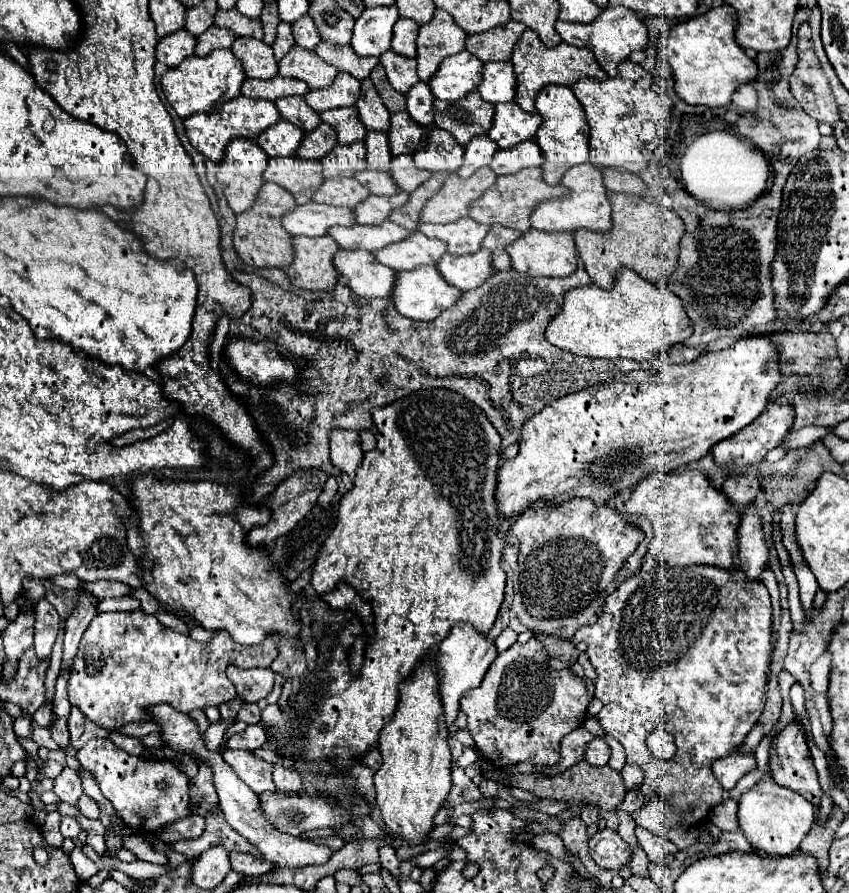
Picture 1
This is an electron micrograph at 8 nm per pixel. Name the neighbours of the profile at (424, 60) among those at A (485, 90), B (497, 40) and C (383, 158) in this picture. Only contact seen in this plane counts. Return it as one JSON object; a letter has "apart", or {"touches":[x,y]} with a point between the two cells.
{"A":"apart","B":{"touches":[464,41]},"C":"apart"}

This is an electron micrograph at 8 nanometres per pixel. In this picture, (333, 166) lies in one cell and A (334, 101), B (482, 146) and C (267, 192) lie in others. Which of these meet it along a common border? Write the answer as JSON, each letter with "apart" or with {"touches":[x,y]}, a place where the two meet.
{"A":"apart","B":"apart","C":"apart"}

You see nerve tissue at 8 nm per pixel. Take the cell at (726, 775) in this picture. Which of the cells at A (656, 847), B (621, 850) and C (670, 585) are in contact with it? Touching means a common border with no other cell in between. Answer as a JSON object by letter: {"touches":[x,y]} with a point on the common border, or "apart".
{"A":"apart","B":"apart","C":{"touches":[712,764]}}

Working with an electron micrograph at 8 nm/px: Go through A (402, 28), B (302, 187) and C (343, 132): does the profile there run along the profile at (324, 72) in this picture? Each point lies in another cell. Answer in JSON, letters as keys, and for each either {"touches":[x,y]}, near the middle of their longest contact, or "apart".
{"A":"apart","B":"apart","C":"apart"}

